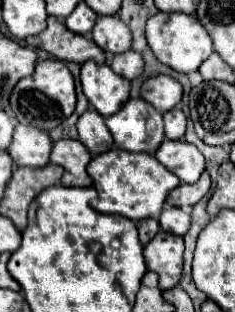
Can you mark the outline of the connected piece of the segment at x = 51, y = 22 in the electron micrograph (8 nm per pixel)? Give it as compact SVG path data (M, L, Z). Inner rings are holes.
M47 17L47 27L37 37L29 37L31 47L39 47L61 61L85 63L93 59L95 63L105 63L105 53L95 45L93 39L71 33L65 23L57 17Z

